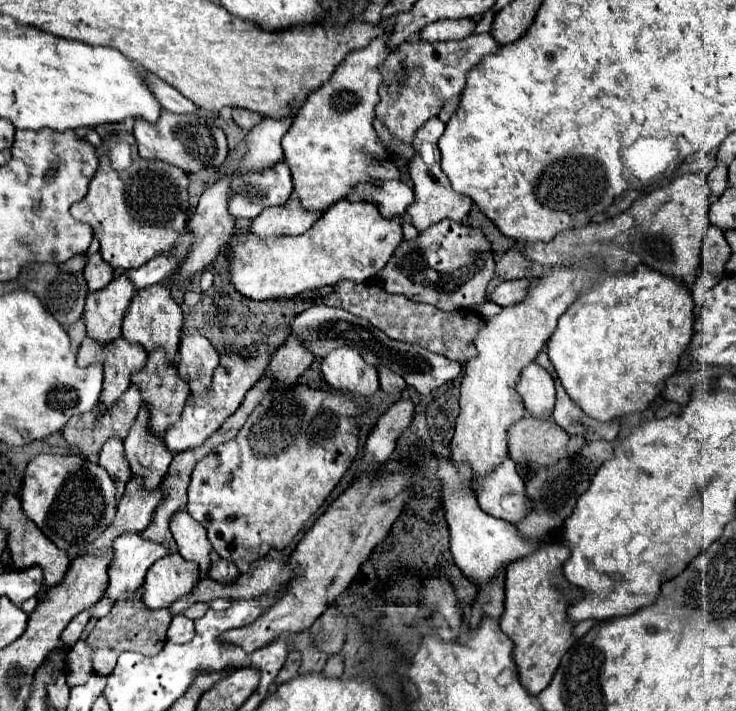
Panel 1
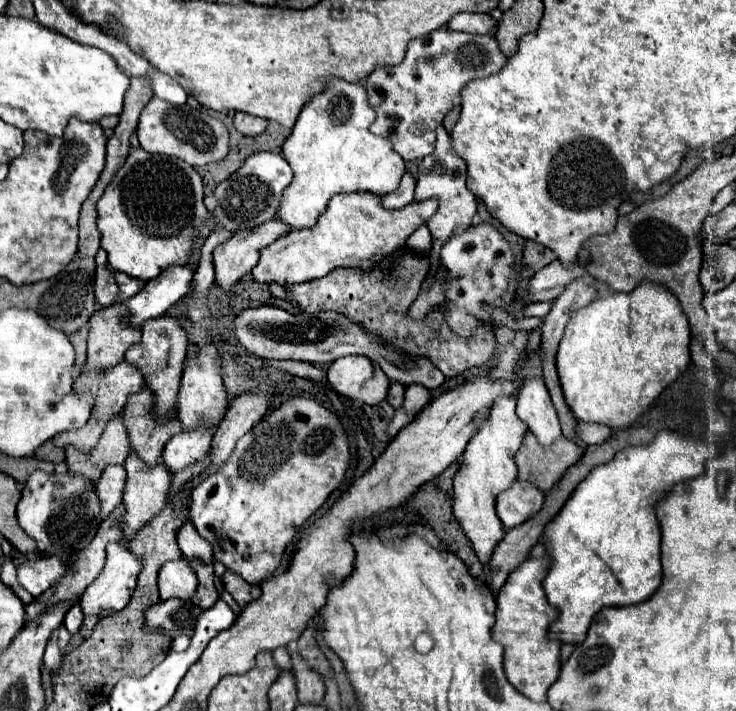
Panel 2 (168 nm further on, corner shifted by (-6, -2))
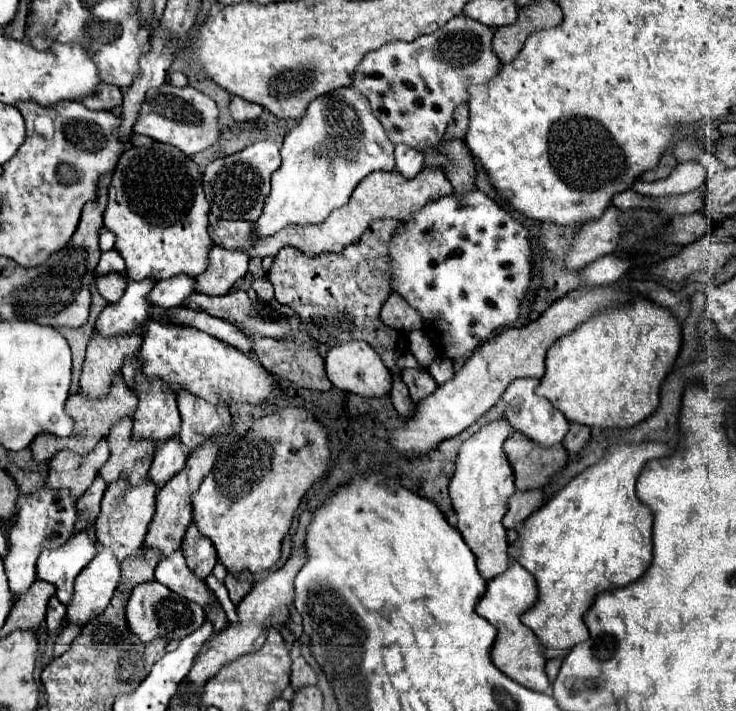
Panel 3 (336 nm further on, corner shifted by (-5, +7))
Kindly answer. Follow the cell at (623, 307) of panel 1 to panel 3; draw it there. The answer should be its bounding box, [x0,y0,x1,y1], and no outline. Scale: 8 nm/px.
[536,299,682,429]

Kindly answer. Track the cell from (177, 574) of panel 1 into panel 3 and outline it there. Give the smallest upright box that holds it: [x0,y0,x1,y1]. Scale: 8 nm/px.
[156,551,212,607]

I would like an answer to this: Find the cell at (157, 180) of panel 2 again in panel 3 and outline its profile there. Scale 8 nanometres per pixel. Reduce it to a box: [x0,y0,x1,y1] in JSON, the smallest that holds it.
[104,143,212,281]

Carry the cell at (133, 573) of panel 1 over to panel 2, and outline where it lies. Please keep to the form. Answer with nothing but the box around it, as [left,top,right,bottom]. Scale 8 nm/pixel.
[79,542,143,616]

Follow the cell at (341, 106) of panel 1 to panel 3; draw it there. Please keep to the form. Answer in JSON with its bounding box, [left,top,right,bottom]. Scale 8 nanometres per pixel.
[250,87,394,237]

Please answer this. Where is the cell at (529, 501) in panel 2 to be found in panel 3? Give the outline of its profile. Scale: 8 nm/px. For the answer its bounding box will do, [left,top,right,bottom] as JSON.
[504,491,544,527]

